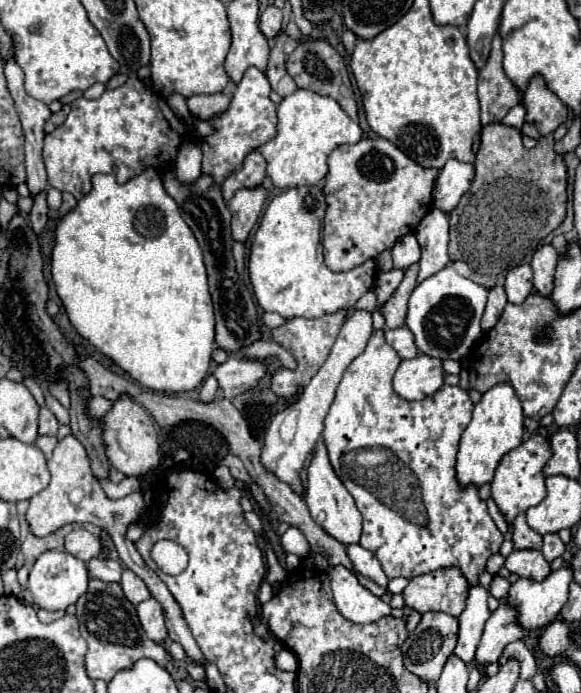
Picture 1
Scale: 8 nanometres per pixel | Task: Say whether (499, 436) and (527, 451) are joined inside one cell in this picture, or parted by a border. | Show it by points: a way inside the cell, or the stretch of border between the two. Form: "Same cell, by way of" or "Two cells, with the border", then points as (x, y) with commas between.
Two cells, with the border (491, 483), (500, 460), (508, 452), (520, 446), (526, 437)

